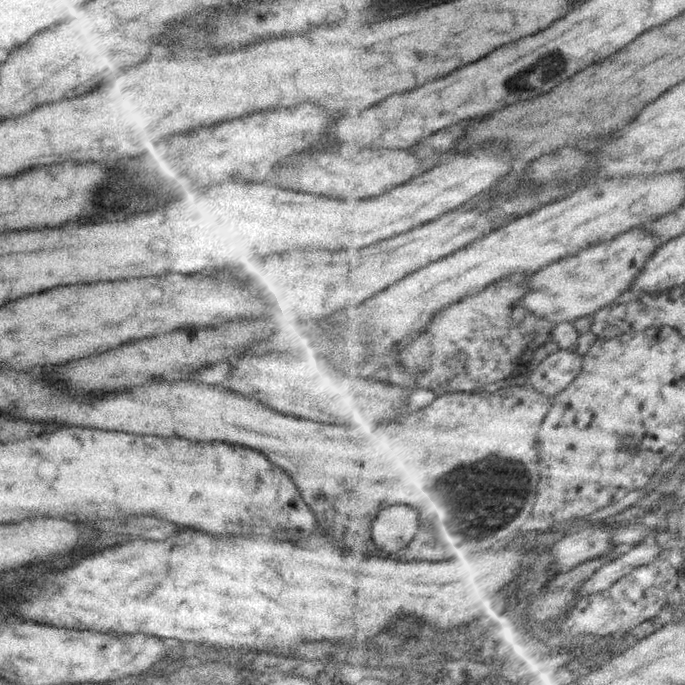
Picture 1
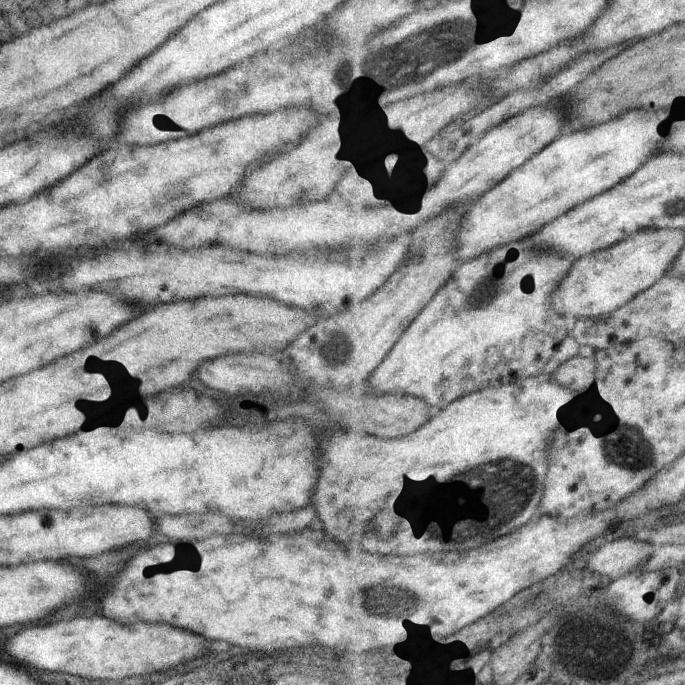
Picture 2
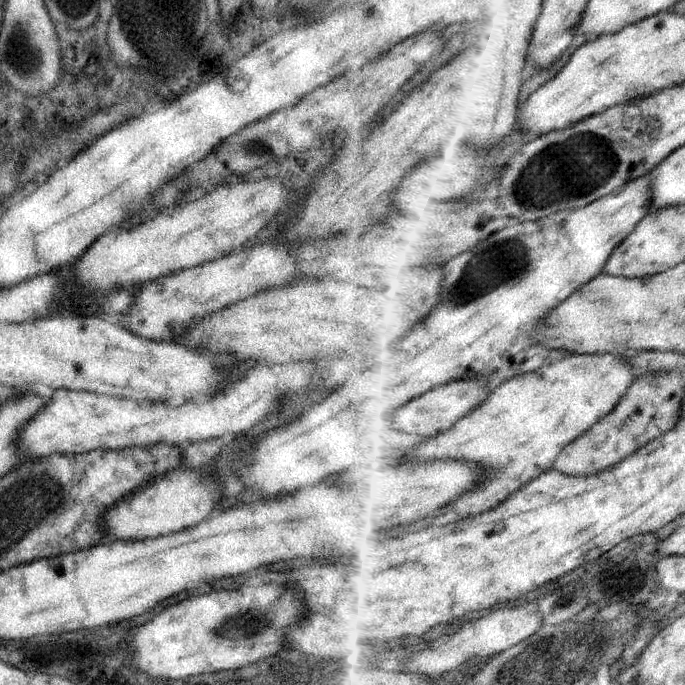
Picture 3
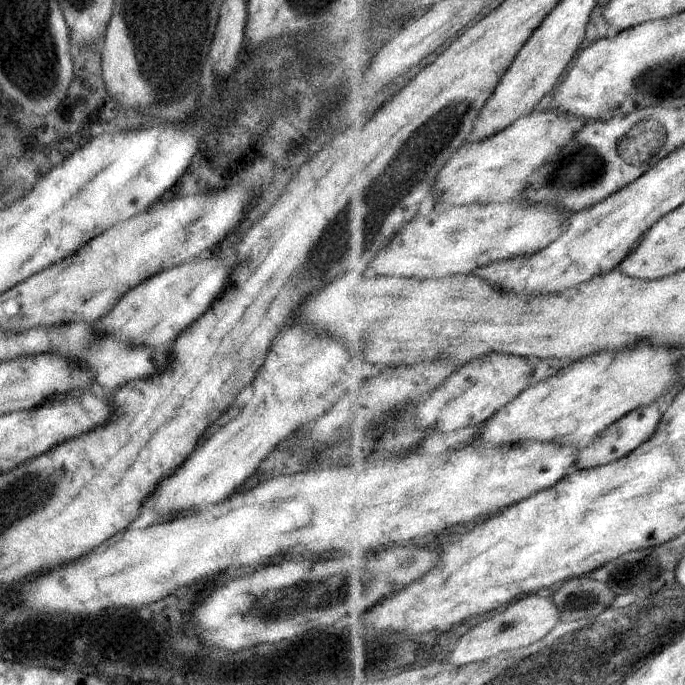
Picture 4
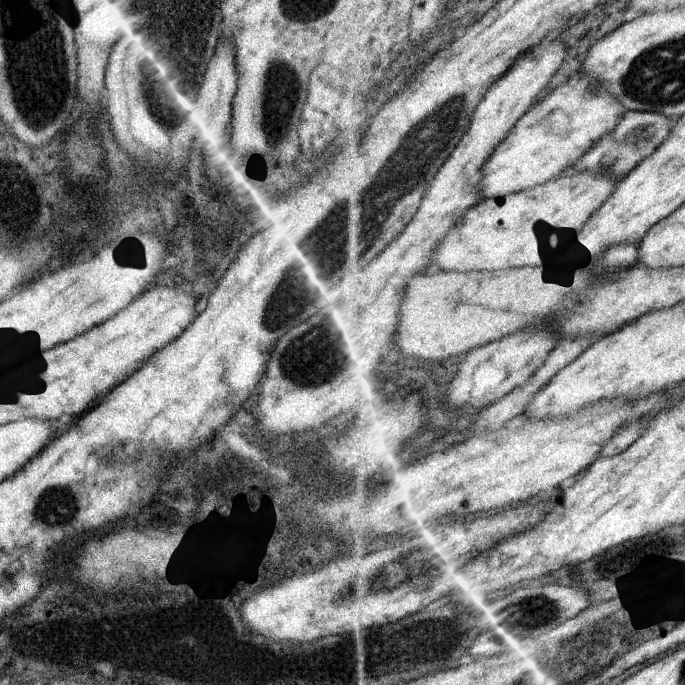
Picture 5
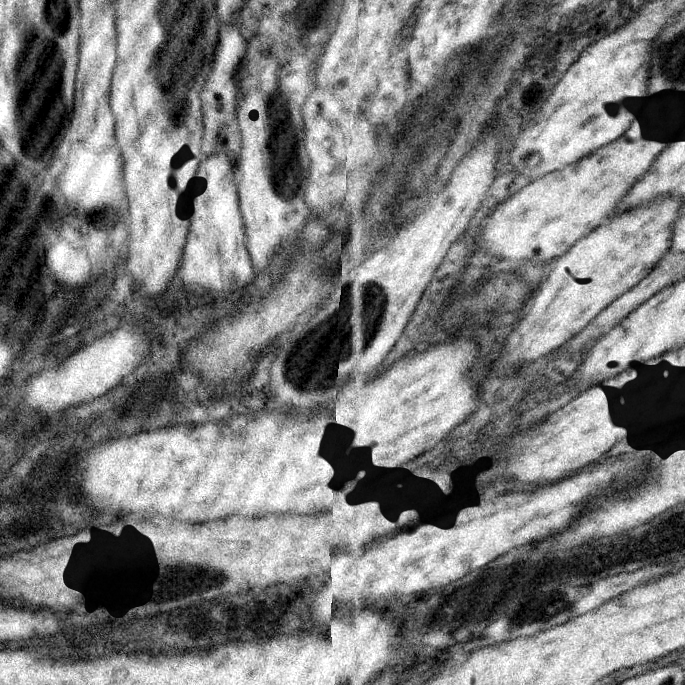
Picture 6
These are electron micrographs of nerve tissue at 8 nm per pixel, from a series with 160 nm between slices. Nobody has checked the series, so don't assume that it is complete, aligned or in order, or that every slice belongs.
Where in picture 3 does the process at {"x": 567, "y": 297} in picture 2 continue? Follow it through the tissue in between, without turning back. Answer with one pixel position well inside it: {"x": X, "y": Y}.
{"x": 666, "y": 238}

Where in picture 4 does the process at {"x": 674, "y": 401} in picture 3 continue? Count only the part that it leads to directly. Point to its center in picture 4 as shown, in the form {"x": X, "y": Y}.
{"x": 620, "y": 440}

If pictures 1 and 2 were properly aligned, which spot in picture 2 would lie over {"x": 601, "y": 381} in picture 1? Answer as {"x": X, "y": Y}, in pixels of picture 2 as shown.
{"x": 604, "y": 386}

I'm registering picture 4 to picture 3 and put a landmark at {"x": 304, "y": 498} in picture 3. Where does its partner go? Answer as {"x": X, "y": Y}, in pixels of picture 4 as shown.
{"x": 306, "y": 490}

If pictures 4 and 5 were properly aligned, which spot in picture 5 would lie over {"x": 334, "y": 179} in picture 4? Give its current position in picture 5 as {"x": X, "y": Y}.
{"x": 331, "y": 174}

